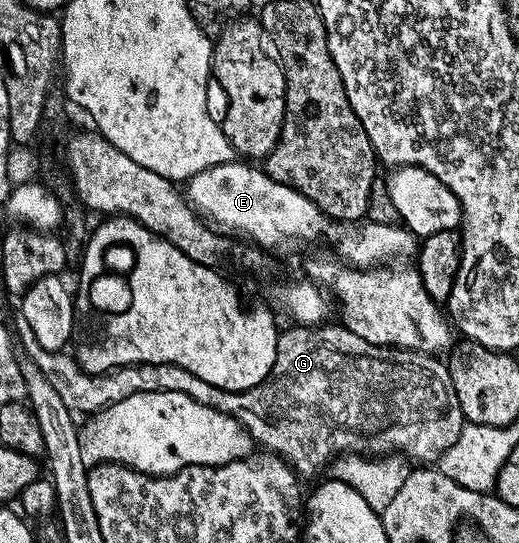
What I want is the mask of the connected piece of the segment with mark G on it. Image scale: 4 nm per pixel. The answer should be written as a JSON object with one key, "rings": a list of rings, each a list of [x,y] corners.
{"rings":[[[24,323],[18,325],[17,340],[21,346],[23,343],[26,357],[38,366],[60,395],[61,402],[75,414],[94,414],[101,408],[129,398],[129,394],[176,392],[193,398],[193,402],[201,402],[201,406],[209,406],[221,414],[232,416],[246,428],[256,445],[264,444],[268,453],[278,454],[284,461],[290,462],[299,474],[314,470],[315,452],[319,451],[402,454],[412,461],[419,460],[415,462],[438,461],[443,452],[449,450],[457,438],[461,438],[465,423],[461,402],[457,402],[457,390],[453,390],[450,367],[444,361],[443,364],[439,361],[442,359],[425,352],[412,352],[409,348],[382,348],[373,342],[365,342],[365,338],[357,338],[357,334],[353,334],[342,323],[331,323],[284,327],[279,334],[273,370],[264,383],[244,392],[226,392],[197,378],[197,374],[189,374],[189,370],[172,364],[126,364],[105,375],[93,375],[80,367],[72,353],[45,350],[33,330],[29,330]]]}

